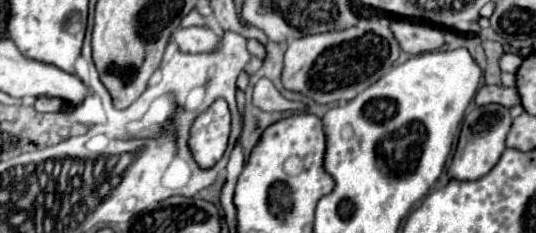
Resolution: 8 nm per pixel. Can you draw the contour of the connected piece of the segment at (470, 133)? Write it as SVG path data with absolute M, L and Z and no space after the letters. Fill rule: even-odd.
M492 104L492 122L490 122L490 106L474 108L464 118L458 146L456 146L452 164L448 168L448 176L452 180L460 180L460 182L478 180L478 178L486 176L498 164L498 158L502 156L502 152L506 148L504 142L506 142L506 134L508 134L510 126L512 126L512 116L510 116L508 108L504 108L500 104Z

